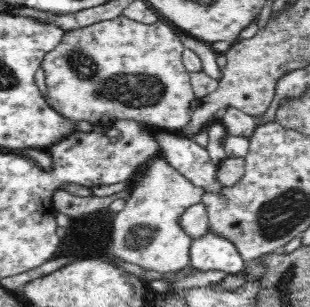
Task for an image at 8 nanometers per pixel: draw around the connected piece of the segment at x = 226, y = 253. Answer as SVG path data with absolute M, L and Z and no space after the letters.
M207 233L206 237L194 240L189 250L189 268L191 270L224 270L237 274L243 269L245 260L236 247L220 237Z

